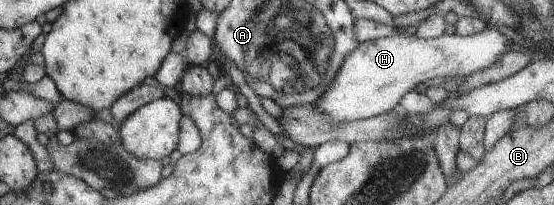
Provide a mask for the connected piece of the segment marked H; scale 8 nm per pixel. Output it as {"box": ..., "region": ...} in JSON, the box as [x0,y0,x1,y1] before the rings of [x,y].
{"box":[313,27,511,121],"region":[[[486,27],[471,37],[440,35],[433,39],[418,38],[406,33],[388,35],[381,39],[365,41],[353,49],[343,61],[329,89],[313,103],[319,111],[337,121],[355,121],[377,117],[396,110],[401,97],[415,90],[419,83],[435,77],[460,78],[495,65],[511,50],[510,40],[501,31]]]}

